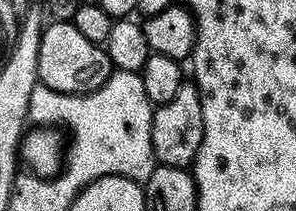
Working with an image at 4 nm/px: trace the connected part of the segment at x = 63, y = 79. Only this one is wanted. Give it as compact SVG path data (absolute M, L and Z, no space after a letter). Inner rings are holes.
M49 21L43 27L38 48L38 78L43 85L63 94L89 94L100 90L114 67L104 46L94 44L71 22Z

